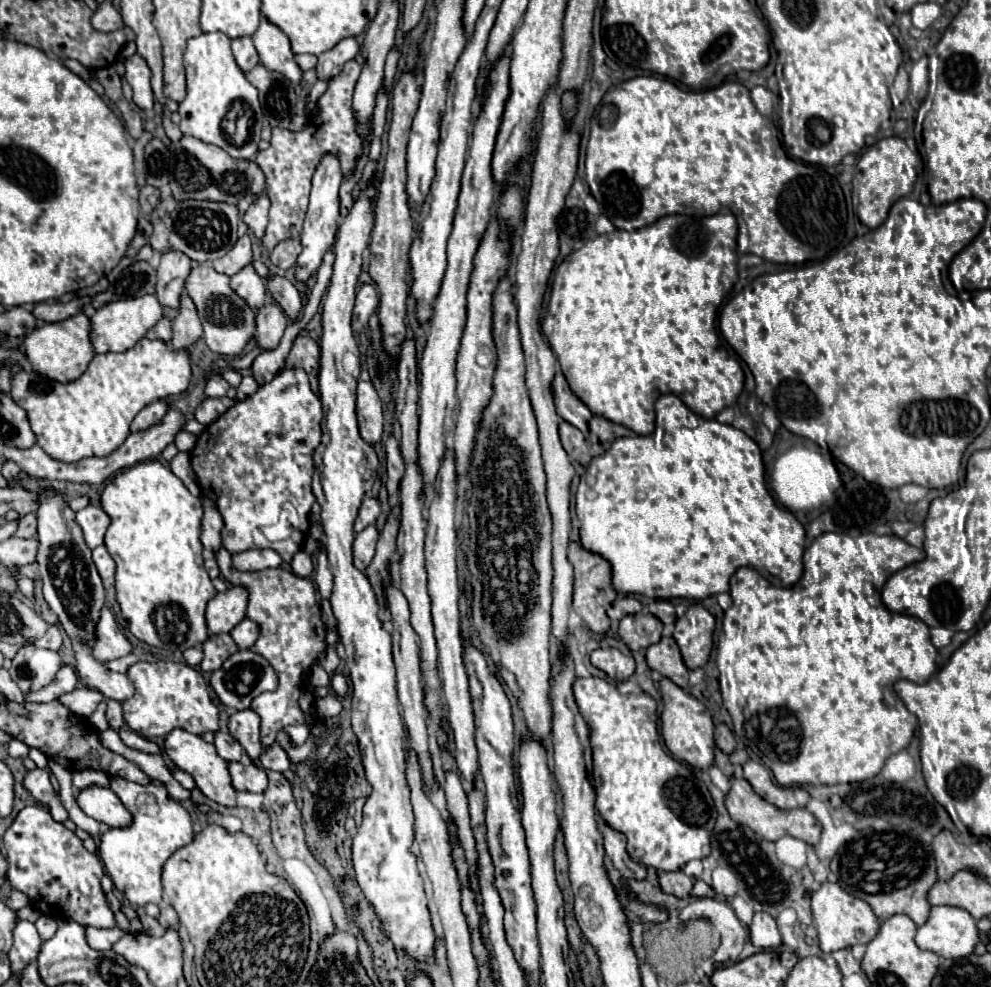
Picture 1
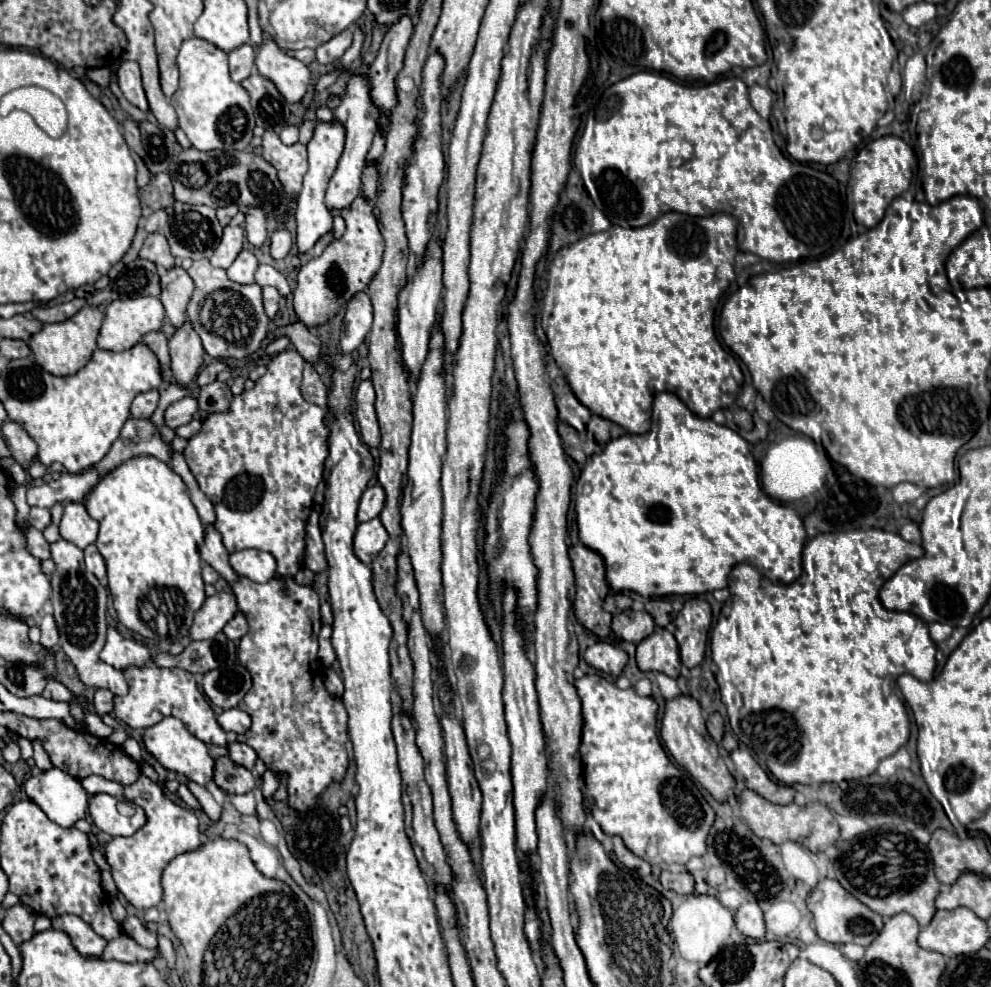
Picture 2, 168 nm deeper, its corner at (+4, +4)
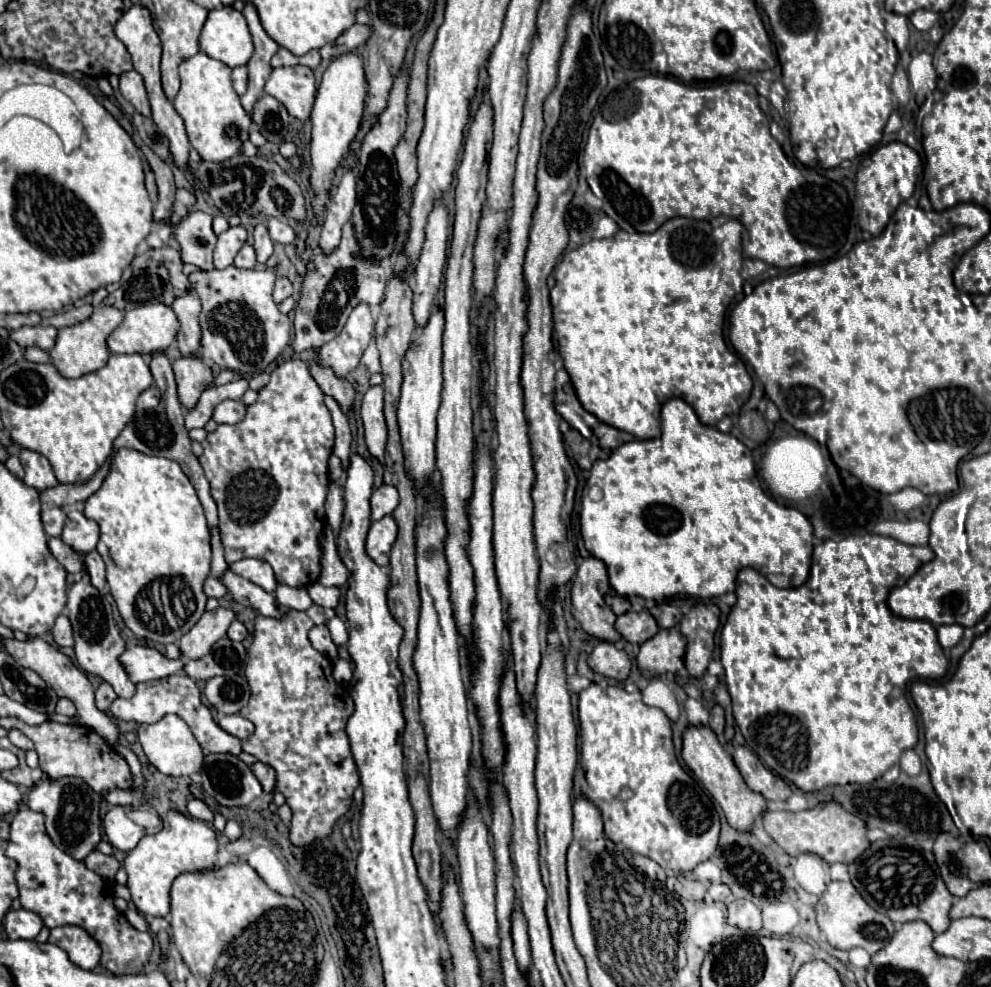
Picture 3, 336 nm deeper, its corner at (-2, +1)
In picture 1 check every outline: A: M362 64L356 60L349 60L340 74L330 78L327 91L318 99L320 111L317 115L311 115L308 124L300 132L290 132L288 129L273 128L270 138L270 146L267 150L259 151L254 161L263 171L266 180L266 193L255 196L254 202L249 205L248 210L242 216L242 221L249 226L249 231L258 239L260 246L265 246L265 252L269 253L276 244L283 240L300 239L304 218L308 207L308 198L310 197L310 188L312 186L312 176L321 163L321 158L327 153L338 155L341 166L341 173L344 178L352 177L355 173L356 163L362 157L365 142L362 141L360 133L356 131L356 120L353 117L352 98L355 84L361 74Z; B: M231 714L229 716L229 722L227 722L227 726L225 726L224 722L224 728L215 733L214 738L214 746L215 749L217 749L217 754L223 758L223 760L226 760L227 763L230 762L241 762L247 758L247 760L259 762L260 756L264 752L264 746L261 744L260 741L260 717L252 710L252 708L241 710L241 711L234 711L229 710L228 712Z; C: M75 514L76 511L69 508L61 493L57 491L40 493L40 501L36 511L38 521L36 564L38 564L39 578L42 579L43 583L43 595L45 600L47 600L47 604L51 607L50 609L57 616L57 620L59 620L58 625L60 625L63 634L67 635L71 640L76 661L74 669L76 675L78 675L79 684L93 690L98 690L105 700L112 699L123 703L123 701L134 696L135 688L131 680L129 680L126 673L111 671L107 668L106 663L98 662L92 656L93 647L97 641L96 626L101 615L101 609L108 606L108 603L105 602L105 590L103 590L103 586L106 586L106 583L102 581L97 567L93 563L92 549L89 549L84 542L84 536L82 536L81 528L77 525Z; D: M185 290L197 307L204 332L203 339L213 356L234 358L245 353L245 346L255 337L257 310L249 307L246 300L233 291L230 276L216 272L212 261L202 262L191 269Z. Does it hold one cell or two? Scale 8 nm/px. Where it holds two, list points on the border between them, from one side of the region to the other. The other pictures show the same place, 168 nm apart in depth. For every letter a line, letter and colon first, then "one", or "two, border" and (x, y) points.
A: two, border (266, 193), (269, 209), (265, 231), (260, 243)
B: two, border (224, 729), (238, 742), (246, 757)
C: one
D: one

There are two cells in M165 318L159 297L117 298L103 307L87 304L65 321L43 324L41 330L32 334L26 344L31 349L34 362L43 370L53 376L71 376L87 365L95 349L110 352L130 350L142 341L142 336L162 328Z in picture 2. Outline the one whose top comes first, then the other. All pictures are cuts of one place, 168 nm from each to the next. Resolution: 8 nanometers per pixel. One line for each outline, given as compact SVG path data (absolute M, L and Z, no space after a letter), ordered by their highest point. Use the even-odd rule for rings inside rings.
M156 296L117 298L109 304L104 305L103 309L104 320L96 342L98 349L109 350L110 352L130 350L135 344L142 341L142 336L162 328L162 323L166 318L164 306L159 301L159 297Z
M87 304L72 318L61 322L43 324L41 330L32 334L26 343L31 349L34 362L53 376L63 377L76 374L83 366L87 365L93 351L98 349L96 339L103 320L103 307Z

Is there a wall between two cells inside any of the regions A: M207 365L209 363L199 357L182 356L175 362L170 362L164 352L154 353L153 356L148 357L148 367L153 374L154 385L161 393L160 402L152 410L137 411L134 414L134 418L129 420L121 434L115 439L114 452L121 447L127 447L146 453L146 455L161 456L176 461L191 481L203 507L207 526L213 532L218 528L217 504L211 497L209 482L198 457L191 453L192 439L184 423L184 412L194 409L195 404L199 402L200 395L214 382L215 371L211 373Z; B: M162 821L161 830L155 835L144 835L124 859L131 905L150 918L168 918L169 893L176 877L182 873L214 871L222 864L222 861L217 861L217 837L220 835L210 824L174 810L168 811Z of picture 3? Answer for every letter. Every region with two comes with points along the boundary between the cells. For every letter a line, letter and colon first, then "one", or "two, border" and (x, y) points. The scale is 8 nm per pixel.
A: two, border (172, 362), (171, 368), (174, 375), (176, 394), (185, 410)
B: one

